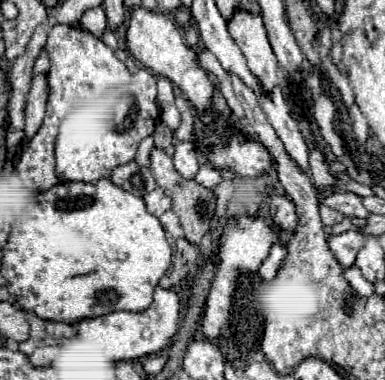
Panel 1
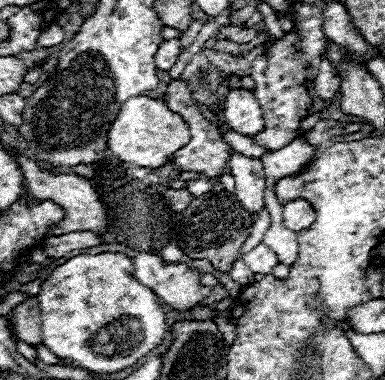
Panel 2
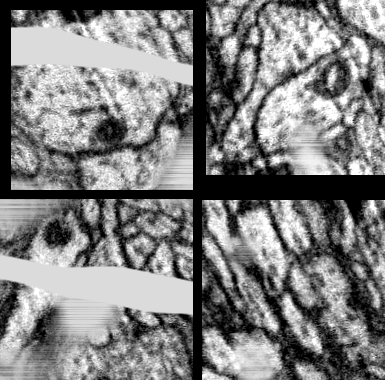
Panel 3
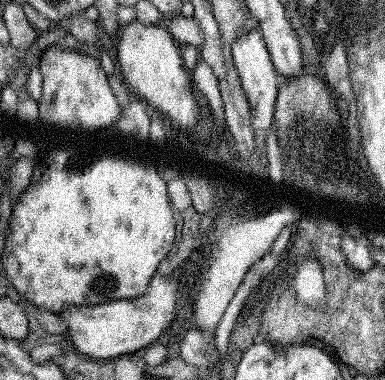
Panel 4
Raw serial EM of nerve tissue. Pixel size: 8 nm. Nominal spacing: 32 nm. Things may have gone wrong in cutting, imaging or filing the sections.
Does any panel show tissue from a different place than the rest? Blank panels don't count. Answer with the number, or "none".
2

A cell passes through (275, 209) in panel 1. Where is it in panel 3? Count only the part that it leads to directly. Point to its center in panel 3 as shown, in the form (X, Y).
(91, 212)

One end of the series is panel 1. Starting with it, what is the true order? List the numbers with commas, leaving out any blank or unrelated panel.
1, 3, 4

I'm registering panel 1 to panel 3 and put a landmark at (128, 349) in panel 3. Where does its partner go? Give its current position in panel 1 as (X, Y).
(339, 321)

